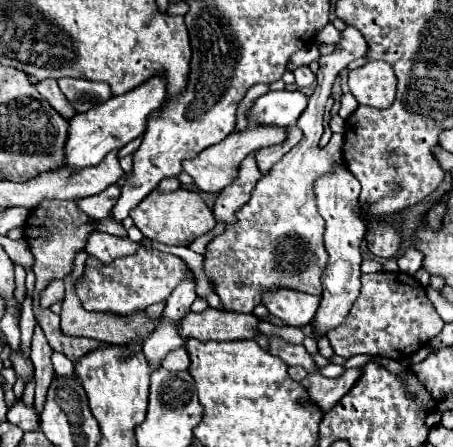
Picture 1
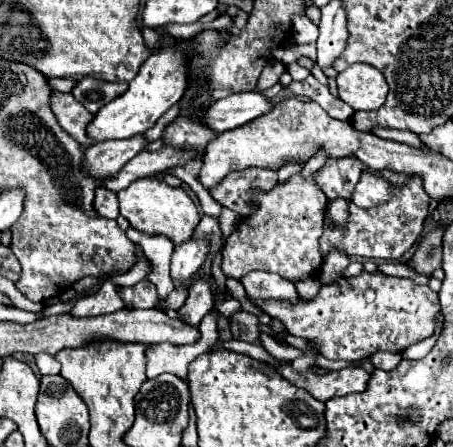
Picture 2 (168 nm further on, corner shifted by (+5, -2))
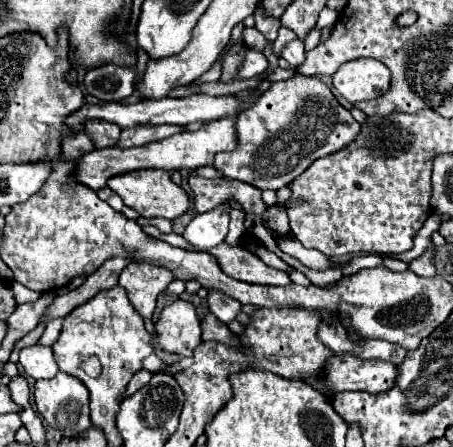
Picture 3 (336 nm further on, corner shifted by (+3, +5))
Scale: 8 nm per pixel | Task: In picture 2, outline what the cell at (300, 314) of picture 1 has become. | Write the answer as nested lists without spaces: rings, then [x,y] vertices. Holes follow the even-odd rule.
[[[253,271],[247,273],[245,279],[241,279],[249,299],[253,301],[287,301],[287,303],[297,303],[299,295],[295,289],[295,283],[275,275],[275,273],[263,273],[263,271]]]

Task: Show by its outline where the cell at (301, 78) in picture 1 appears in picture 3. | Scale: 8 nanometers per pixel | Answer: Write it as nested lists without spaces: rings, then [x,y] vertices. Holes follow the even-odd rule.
[[[299,38],[291,40],[283,50],[281,50],[281,58],[285,58],[293,68],[297,68],[303,60],[305,60],[305,48],[303,42]]]

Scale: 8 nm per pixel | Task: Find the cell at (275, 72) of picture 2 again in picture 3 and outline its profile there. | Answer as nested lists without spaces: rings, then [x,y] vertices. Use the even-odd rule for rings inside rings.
[[[283,26],[283,28],[279,30],[279,36],[277,36],[277,40],[275,40],[275,46],[273,46],[275,54],[279,54],[279,52],[281,52],[281,46],[283,46],[283,44],[287,44],[287,42],[291,42],[291,40],[295,40],[295,32],[293,32],[291,28]]]

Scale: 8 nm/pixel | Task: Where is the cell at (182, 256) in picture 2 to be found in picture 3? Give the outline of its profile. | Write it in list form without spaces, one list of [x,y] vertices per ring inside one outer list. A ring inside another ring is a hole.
[[[219,204],[213,210],[193,218],[185,230],[185,238],[189,244],[193,244],[197,250],[207,250],[217,244],[221,244],[227,236],[227,224],[229,224],[229,204]]]

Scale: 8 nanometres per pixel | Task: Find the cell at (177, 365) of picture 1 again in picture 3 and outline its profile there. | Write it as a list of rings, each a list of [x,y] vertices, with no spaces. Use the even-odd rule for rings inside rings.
[[[139,370],[139,372],[131,378],[131,382],[129,382],[125,394],[121,396],[121,400],[125,400],[127,396],[133,396],[133,394],[135,394],[139,388],[143,388],[143,384],[149,382],[149,380],[151,380],[151,372],[147,372],[147,370]]]

